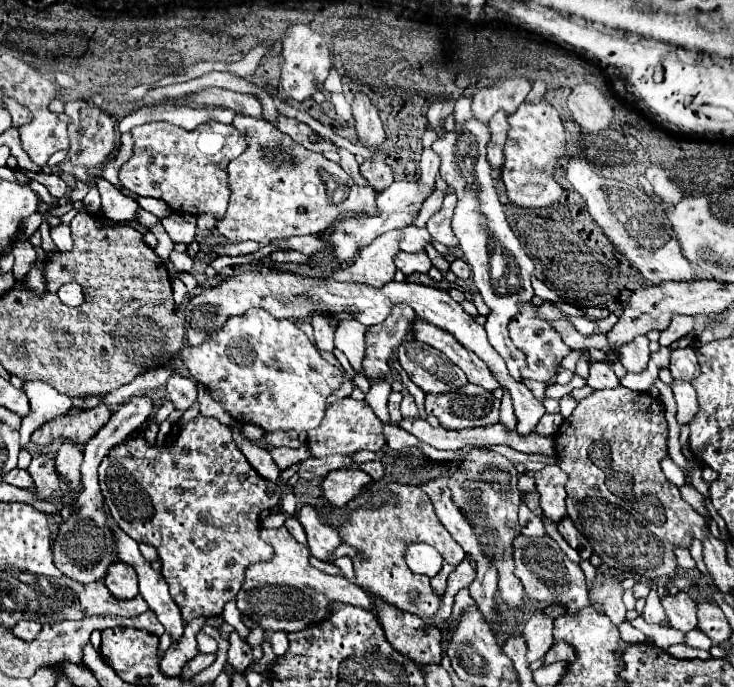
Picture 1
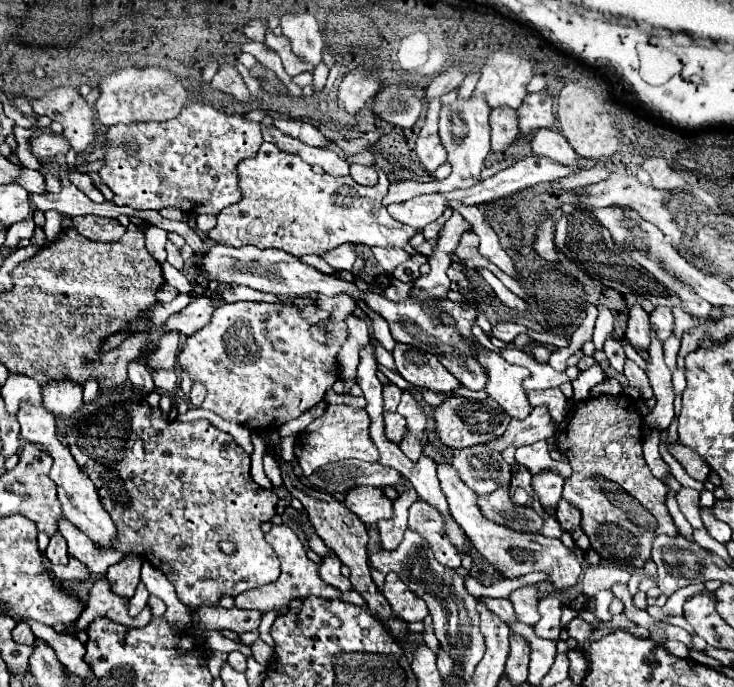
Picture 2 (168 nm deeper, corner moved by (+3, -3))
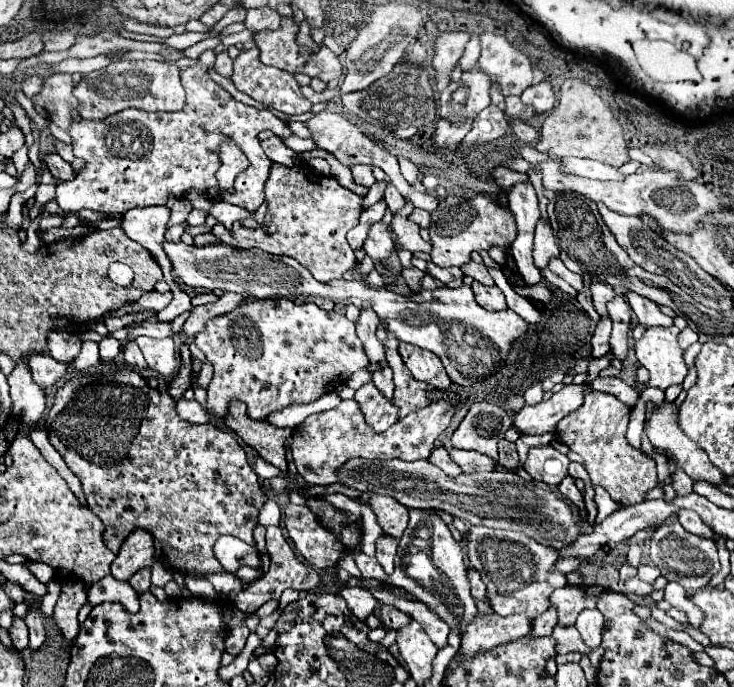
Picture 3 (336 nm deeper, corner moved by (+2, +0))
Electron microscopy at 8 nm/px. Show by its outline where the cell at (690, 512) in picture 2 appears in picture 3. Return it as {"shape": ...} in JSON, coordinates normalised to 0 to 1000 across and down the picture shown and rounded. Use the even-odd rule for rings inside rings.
{"shape":[[[921,677],[921,686],[916,689],[916,709],[918,709],[921,721],[943,718],[943,706],[946,706],[946,700]]]}

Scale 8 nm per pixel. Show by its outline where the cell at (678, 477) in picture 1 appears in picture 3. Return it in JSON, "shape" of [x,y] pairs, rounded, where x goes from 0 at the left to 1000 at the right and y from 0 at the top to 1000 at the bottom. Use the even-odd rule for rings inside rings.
{"shape":[[[886,476],[866,499],[866,520],[886,540],[886,555],[869,557],[869,566],[907,566],[932,555],[937,534],[932,528],[932,508],[924,502],[924,485],[924,476]]]}

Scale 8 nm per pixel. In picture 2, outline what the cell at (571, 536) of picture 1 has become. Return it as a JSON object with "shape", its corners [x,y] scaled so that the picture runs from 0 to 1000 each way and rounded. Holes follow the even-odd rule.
{"shape":[[[764,728],[756,745],[756,754],[764,763],[764,769],[781,780],[786,798],[792,798],[794,803],[802,801],[802,783],[794,780],[794,771],[792,771],[792,745],[781,734],[775,734],[772,728]]]}

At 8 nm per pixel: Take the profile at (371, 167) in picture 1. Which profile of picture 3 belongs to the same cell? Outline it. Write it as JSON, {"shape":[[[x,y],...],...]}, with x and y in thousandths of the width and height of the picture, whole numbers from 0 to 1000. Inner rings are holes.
{"shape":[[[482,240],[480,243],[480,258],[488,269],[496,272],[507,272],[510,269],[510,255],[507,255],[507,243],[504,240]]]}

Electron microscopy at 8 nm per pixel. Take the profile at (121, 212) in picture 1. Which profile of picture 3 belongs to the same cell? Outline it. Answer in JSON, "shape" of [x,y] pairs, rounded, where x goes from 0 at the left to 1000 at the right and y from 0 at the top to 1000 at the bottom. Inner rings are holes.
{"shape":[[[79,223],[60,226],[57,234],[60,234],[63,246],[74,255],[74,261],[82,261],[82,263],[95,263],[95,261],[101,261],[101,252],[98,252],[95,237],[90,237]]]}

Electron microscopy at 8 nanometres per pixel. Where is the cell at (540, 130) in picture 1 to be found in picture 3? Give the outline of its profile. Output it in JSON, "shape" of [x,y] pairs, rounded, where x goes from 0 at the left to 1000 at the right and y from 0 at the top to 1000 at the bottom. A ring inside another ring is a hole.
{"shape":[[[738,118],[733,124],[722,124],[714,135],[711,135],[711,150],[725,153],[730,164],[744,164],[755,156],[755,132],[752,124],[747,118]]]}

